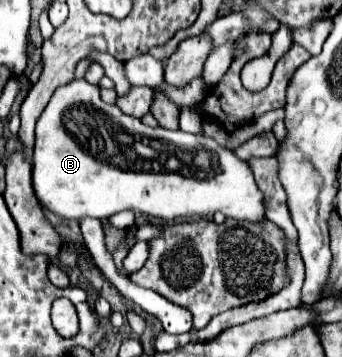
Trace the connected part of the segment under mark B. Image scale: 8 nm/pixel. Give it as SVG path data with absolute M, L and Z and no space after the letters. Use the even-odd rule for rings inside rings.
M72 80L70 84L64 84L60 86L52 100L48 102L48 106L44 108L42 116L38 118L36 122L36 144L34 144L34 156L32 156L32 188L36 192L36 198L38 202L50 210L52 214L60 216L60 218L66 218L66 220L76 220L80 222L82 218L98 218L98 220L104 220L120 210L136 210L140 214L148 214L148 216L154 216L154 218L162 218L162 220L174 220L174 218L190 218L190 216L212 216L214 212L222 212L224 216L228 218L236 218L236 220L250 220L250 222L256 222L256 220L264 220L264 204L262 204L262 194L254 182L254 176L252 176L252 170L250 166L244 162L244 160L238 160L234 156L234 152L230 150L224 150L220 148L212 138L200 138L196 134L186 134L182 130L166 130L166 128L150 128L150 126L144 126L140 120L132 118L132 116L126 116L118 106L110 106L106 102L102 102L100 98L100 90L98 86L94 84L88 84L86 80ZM138 140L144 140L144 158L140 158L138 152L130 150Z

